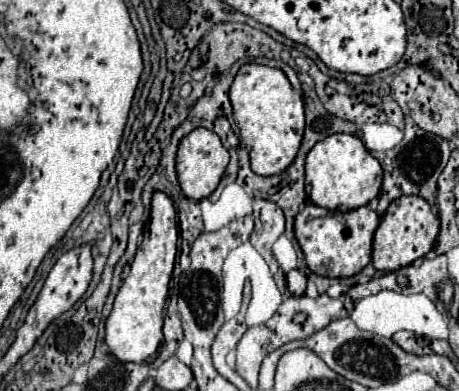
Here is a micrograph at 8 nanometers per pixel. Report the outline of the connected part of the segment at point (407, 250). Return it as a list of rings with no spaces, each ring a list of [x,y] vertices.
[[[415,195],[399,197],[387,207],[379,229],[375,231],[371,263],[377,271],[383,273],[391,273],[401,267],[407,267],[413,261],[425,257],[435,247],[437,235],[439,235],[439,217],[433,213],[431,205],[423,197],[415,197]]]

